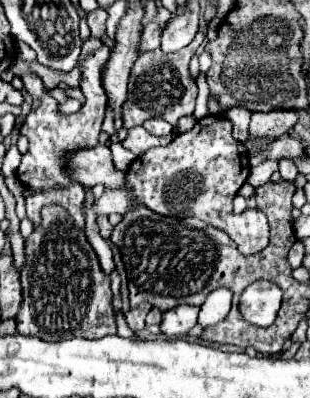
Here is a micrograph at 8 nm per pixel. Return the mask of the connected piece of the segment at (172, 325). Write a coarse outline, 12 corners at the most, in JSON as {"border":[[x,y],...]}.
{"border":[[177,306],[163,314],[165,336],[187,336],[197,326],[197,306]]}

